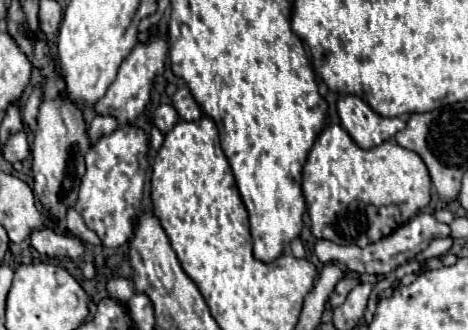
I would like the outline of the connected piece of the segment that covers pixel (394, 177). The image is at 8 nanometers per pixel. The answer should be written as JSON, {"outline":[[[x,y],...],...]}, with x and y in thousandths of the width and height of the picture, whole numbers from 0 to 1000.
{"outline":[[[709,379],[684,403],[658,470],[645,524],[645,585],[675,724],[782,748],[842,706],[915,621],[919,530],[885,458],[838,427],[778,458],[726,379]]]}

